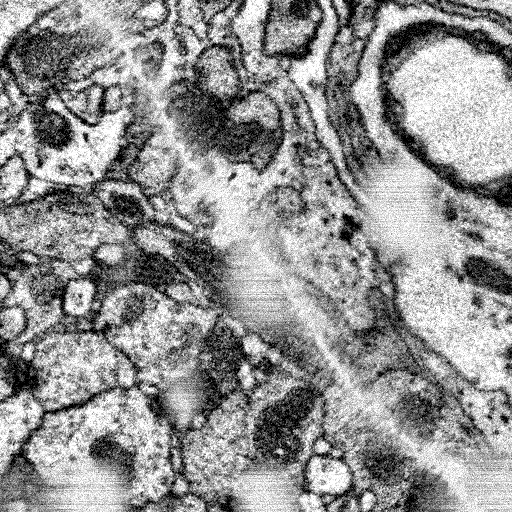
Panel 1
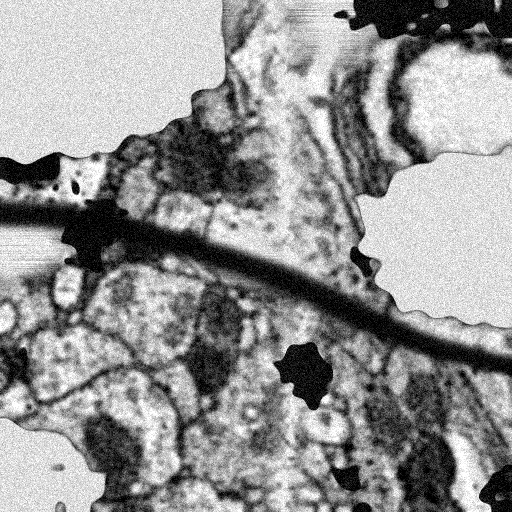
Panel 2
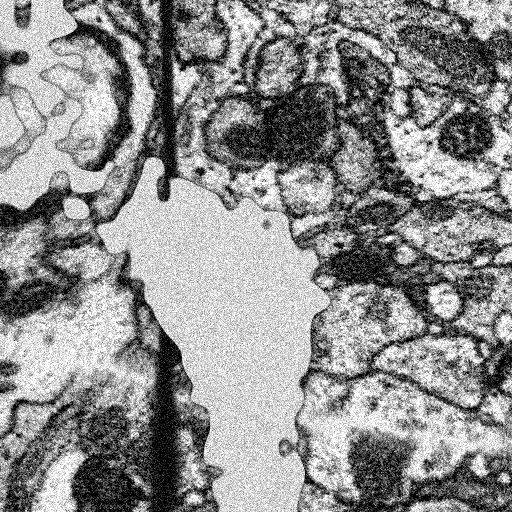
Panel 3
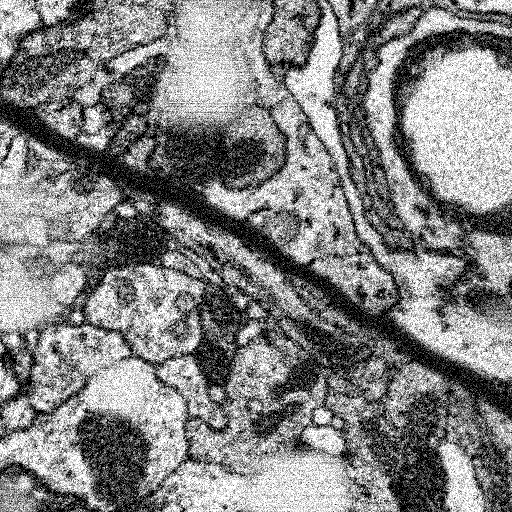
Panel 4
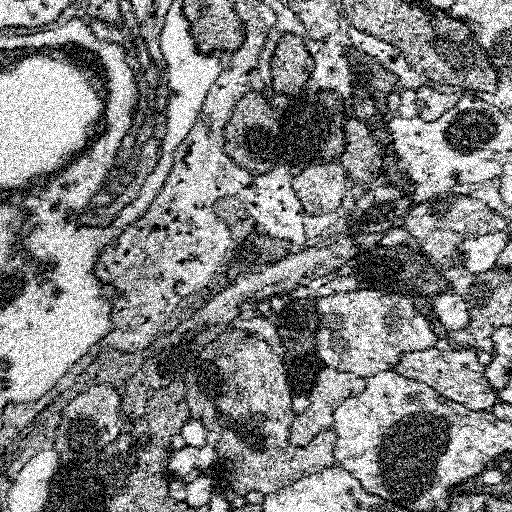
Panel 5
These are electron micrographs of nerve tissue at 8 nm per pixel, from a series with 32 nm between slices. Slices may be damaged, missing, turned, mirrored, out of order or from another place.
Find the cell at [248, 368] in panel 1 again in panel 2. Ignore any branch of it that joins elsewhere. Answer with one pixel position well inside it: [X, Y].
[248, 340]

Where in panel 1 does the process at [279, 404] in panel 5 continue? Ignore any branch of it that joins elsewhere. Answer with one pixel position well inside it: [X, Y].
[246, 446]

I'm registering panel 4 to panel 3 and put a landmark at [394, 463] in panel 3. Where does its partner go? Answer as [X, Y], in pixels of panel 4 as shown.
[105, 464]

